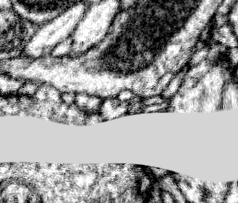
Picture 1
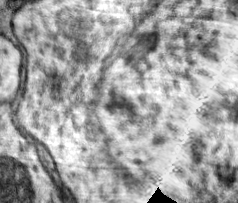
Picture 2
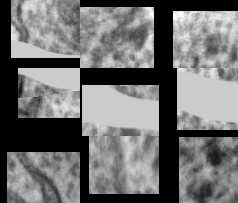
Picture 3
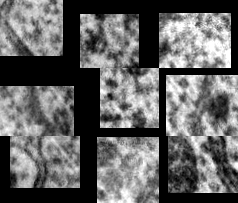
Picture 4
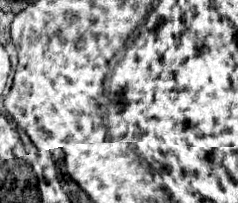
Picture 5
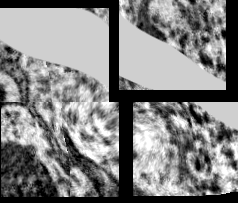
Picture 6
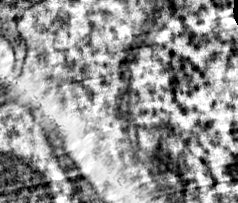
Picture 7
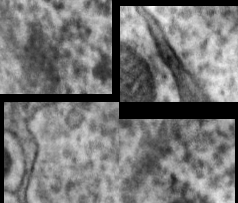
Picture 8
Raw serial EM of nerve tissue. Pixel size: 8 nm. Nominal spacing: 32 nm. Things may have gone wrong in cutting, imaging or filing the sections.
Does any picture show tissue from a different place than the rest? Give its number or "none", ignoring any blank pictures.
1

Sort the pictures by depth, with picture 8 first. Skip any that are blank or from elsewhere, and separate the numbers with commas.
8, 7, 6, 5, 4, 3, 2

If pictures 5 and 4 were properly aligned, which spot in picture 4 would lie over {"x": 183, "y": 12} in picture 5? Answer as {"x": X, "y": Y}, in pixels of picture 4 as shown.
{"x": 194, "y": 36}

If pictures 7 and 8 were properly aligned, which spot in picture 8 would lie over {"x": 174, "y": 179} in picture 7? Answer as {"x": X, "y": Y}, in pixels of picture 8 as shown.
{"x": 45, "y": 76}

